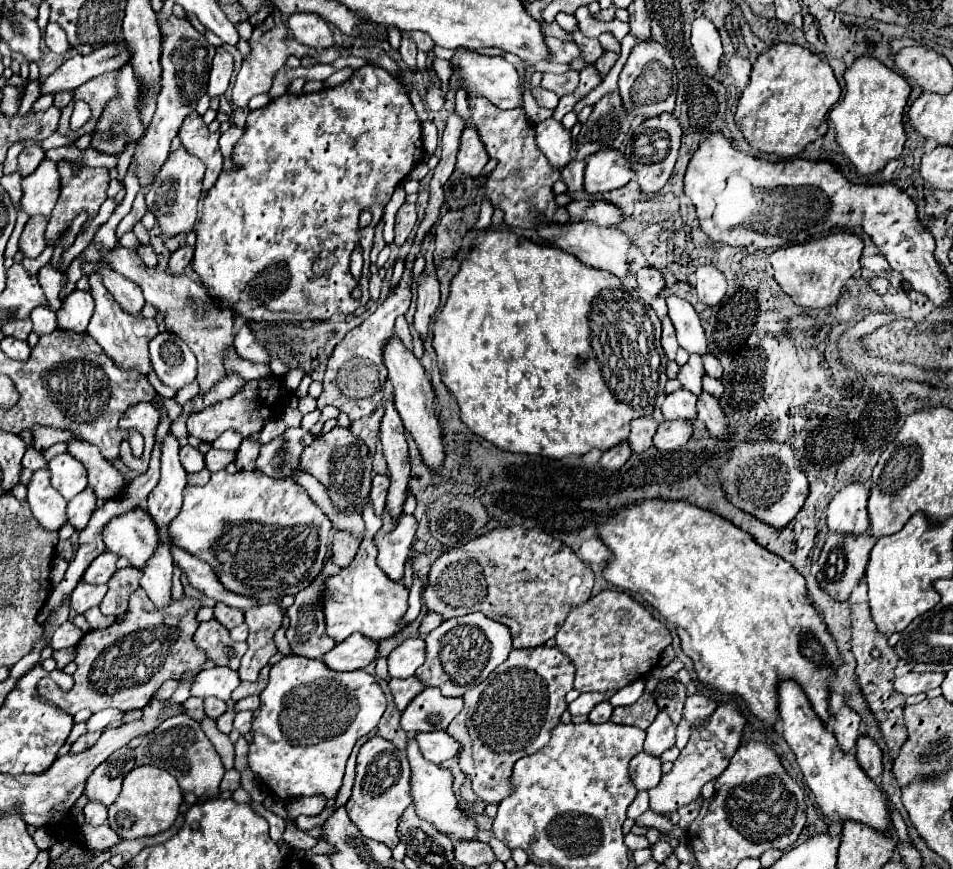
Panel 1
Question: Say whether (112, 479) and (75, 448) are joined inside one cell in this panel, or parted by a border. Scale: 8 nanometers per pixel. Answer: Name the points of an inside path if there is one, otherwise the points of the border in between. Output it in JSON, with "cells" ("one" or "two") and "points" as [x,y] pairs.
{"cells":"one","points":[[96,462]]}

